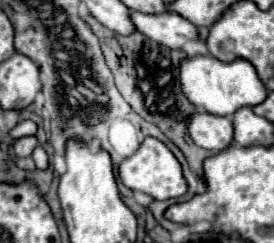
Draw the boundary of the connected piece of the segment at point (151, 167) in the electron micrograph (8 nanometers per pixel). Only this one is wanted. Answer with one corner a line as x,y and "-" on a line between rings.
147,136
143,140
143,144
137,148
137,152
133,156
125,158
119,164
119,178
127,188
149,194
155,200
179,198
187,190
187,184
185,184
183,172
181,172
181,164
177,162
177,158
171,154
171,150
161,140
151,138
151,136

